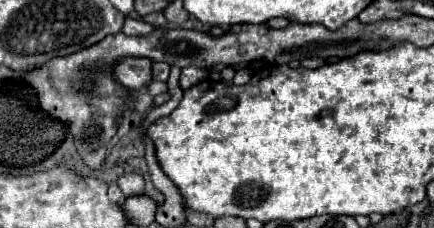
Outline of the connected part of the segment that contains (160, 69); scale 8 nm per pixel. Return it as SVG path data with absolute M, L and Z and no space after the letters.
M155 62L152 67L153 80L166 82L170 75L170 65L166 62Z

